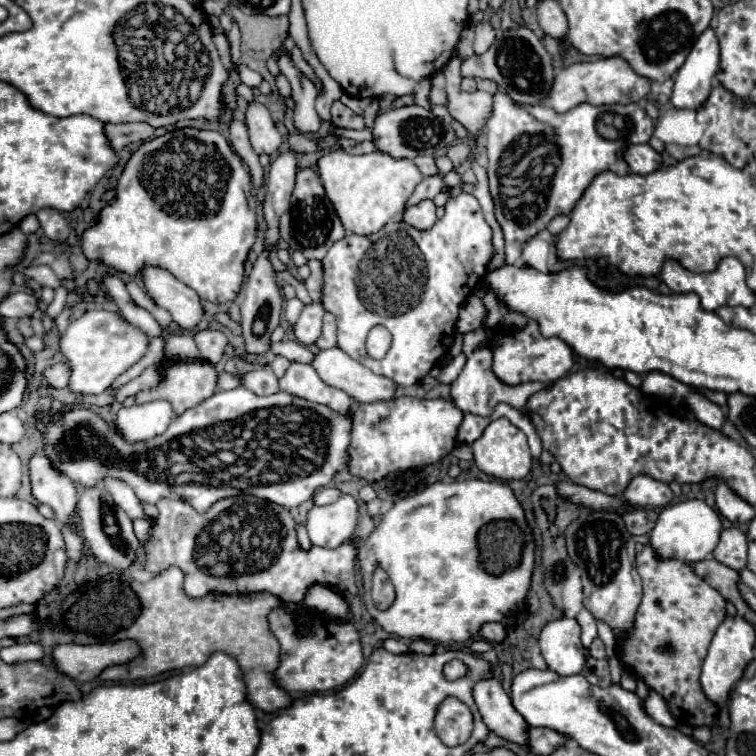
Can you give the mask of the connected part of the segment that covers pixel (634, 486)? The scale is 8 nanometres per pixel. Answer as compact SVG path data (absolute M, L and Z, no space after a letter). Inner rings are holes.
M637 475L625 489L623 497L637 507L665 507L673 501L673 491L667 483L649 475Z

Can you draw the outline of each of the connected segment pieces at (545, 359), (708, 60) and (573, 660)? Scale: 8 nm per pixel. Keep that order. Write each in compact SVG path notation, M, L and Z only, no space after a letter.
M529 321L523 329L513 331L511 335L503 335L495 345L493 351L493 373L505 385L521 385L529 381L543 381L553 383L569 373L573 367L573 351L571 347L559 337L541 337L537 321Z
M709 27L693 45L687 61L677 71L671 103L677 109L699 109L709 97L719 65L719 41Z
M573 617L549 621L539 635L539 647L547 667L559 675L579 673L585 665L581 627Z

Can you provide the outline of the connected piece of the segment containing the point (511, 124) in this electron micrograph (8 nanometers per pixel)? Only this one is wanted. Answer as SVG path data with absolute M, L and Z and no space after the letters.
M493 93L493 111L487 117L485 133L487 133L487 157L489 157L489 189L495 201L495 215L505 233L505 253L507 263L515 265L521 259L521 249L529 237L545 229L545 225L555 215L569 215L573 205L583 195L585 187L603 171L613 171L617 175L627 175L629 165L623 159L623 149L627 145L649 143L655 131L655 121L647 115L641 103L627 105L601 105L593 107L583 103L569 113L557 115L553 109L537 103L537 105L519 105L507 93Z

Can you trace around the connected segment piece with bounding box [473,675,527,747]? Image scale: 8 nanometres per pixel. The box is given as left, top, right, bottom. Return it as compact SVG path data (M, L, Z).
M497 675L477 681L473 687L473 699L489 731L507 741L519 743L521 747L527 747L527 725L513 709L509 695L503 691Z

